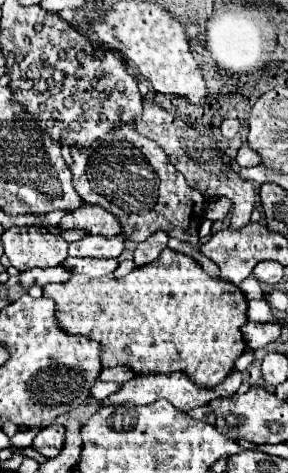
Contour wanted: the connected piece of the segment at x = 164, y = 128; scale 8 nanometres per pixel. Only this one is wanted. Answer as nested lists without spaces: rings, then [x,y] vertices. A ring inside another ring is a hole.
[[[144,102],[144,112],[140,118],[136,118],[136,130],[154,140],[170,158],[170,162],[184,174],[190,186],[200,190],[205,197],[228,196],[232,200],[232,216],[230,216],[230,226],[232,230],[240,230],[250,222],[250,214],[254,210],[254,184],[248,180],[242,180],[236,170],[232,170],[230,158],[222,154],[220,146],[216,140],[212,140],[206,134],[196,132],[194,128],[186,126],[182,120],[174,118],[170,112],[162,110],[160,106],[152,102]]]

